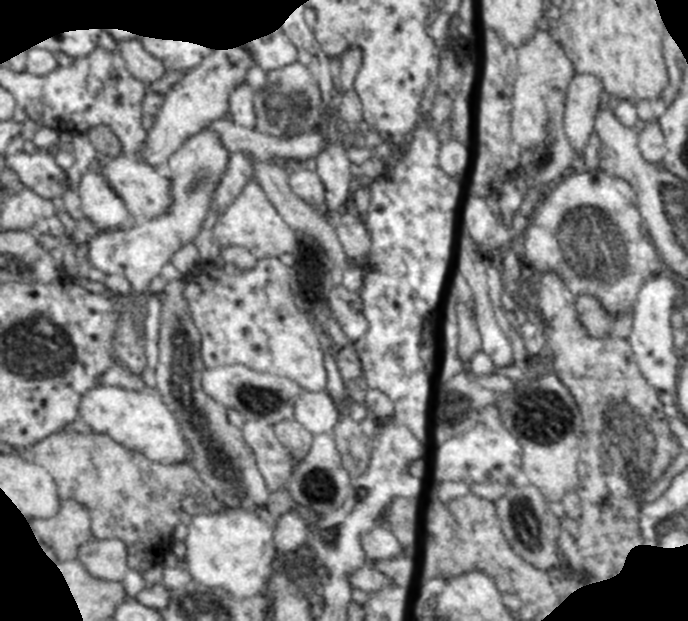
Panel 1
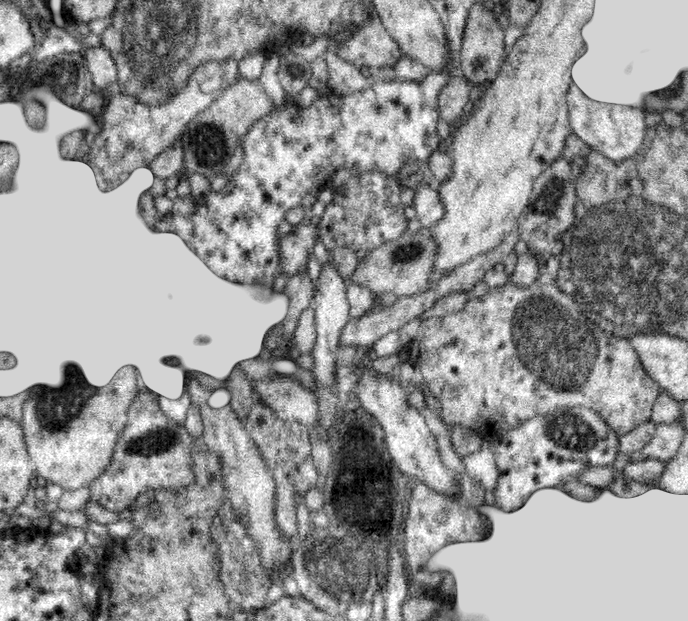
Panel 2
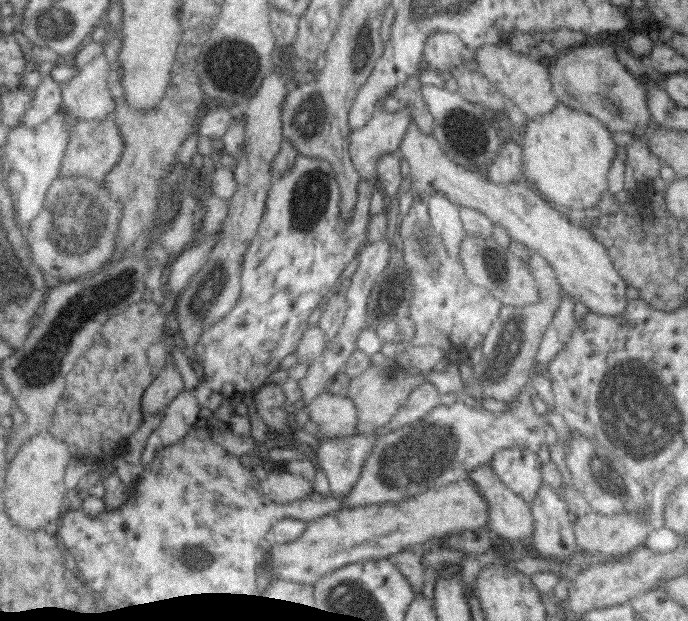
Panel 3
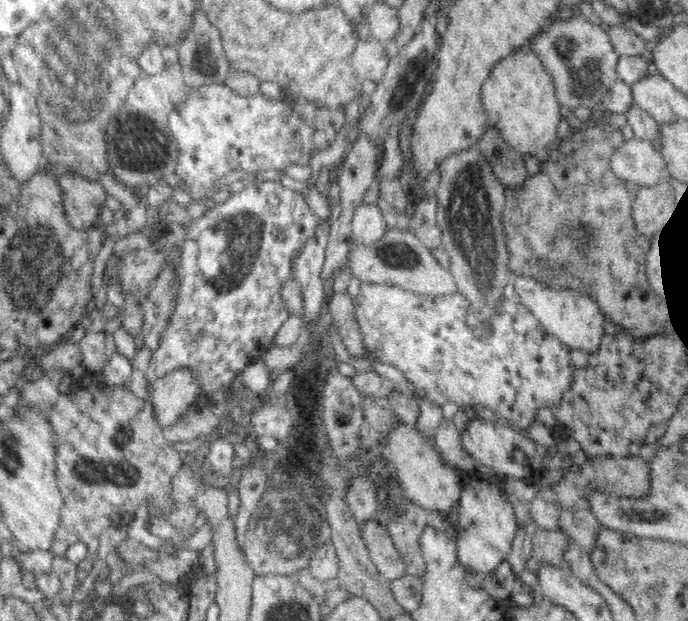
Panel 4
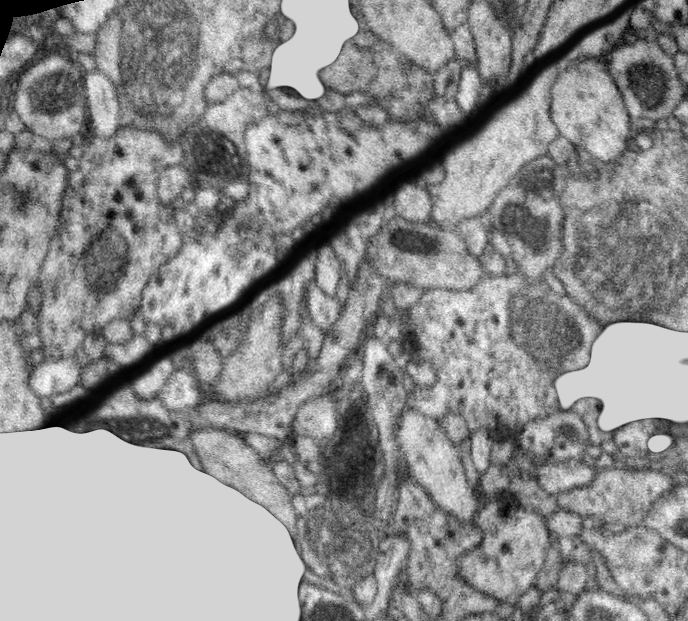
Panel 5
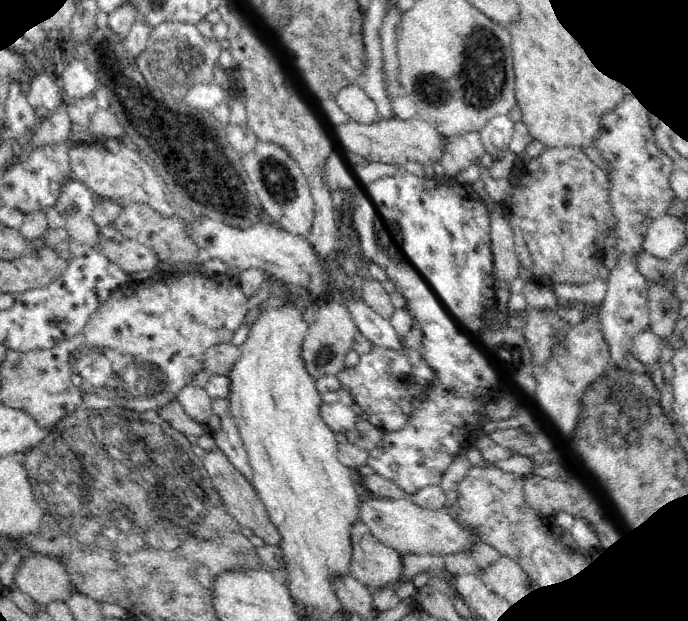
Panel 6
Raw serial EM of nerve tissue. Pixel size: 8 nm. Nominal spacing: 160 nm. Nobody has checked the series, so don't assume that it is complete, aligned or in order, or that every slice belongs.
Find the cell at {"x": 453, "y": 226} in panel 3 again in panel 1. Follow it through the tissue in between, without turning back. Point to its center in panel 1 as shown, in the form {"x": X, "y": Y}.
{"x": 316, "y": 411}

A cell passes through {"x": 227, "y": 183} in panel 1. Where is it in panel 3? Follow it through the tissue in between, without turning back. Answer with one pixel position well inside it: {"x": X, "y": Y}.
{"x": 424, "y": 399}

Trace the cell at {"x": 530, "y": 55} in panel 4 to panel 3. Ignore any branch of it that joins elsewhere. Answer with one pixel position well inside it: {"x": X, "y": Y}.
{"x": 565, "y": 154}

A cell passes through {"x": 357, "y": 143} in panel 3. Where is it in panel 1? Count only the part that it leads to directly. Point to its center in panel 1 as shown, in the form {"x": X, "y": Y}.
{"x": 338, "y": 547}

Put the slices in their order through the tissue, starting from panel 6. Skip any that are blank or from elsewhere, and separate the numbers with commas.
6, 2, 5, 4, 1, 3

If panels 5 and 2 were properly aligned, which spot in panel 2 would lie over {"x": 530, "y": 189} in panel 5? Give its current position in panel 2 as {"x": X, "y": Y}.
{"x": 548, "y": 202}

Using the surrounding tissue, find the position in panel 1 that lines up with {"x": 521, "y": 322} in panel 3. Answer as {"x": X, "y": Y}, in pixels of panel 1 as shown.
{"x": 180, "y": 349}

